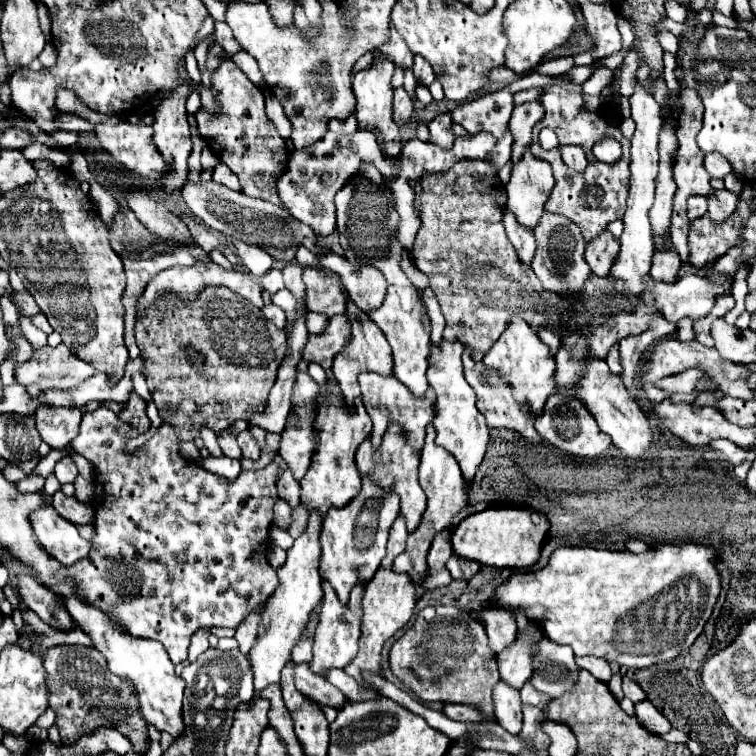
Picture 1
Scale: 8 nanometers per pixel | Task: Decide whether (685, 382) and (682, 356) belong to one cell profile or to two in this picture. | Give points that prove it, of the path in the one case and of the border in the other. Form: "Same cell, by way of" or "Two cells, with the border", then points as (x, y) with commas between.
Two cells, with the border (654, 383), (667, 376), (680, 374), (690, 368), (697, 368), (697, 370), (707, 373), (707, 376), (712, 378), (712, 383)

